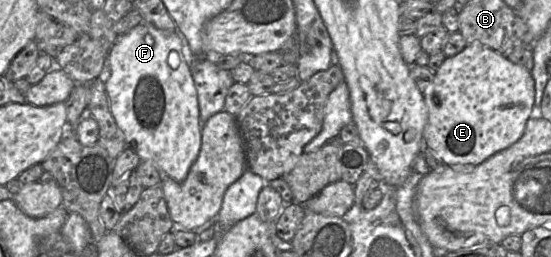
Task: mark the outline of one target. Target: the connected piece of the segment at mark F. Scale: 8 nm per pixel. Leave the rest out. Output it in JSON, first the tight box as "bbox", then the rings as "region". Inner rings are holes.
{"bbox":[105,23,201,182],"region":[[[141,23],[118,37],[108,54],[107,62],[111,76],[105,83],[106,94],[111,113],[124,134],[127,146],[134,149],[142,161],[153,162],[162,175],[177,182],[184,181],[200,152],[201,122],[197,90],[182,52],[180,37],[175,32]]]}

